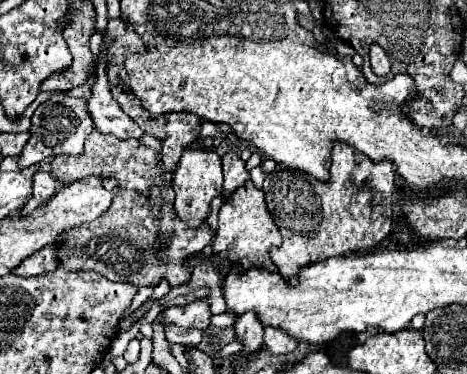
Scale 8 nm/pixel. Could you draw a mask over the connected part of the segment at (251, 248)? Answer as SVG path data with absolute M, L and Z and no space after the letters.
M247 181L245 185L241 185L239 189L235 189L233 193L229 193L223 199L223 205L219 209L219 229L217 229L217 235L211 243L215 255L227 251L227 257L221 265L223 273L227 273L229 261L233 261L231 265L241 265L243 271L247 271L251 267L277 271L277 267L273 265L271 257L269 257L269 247L279 245L279 243L281 243L281 235L269 215L267 207L265 207L263 191L257 189L251 181Z

